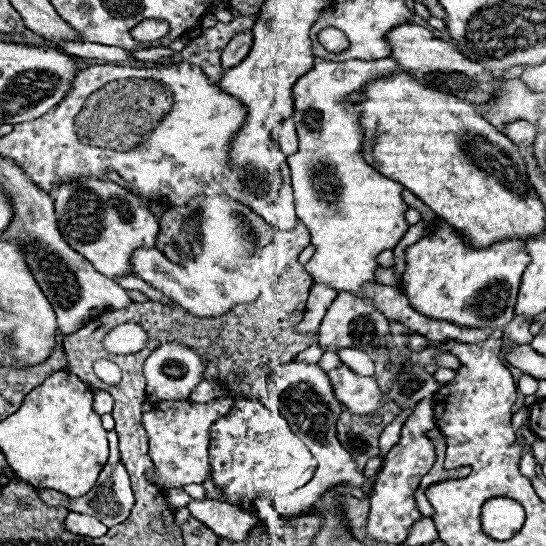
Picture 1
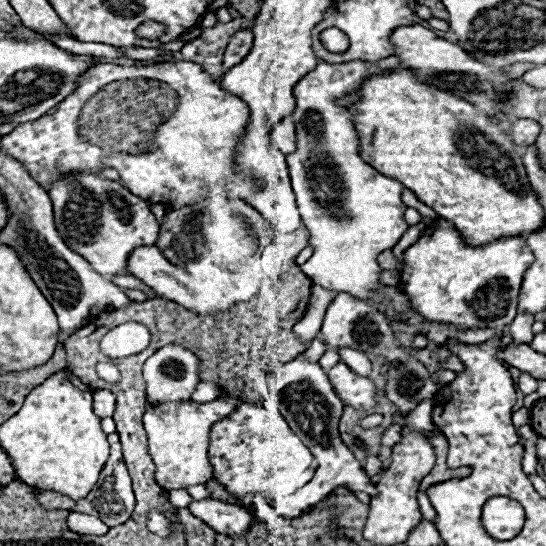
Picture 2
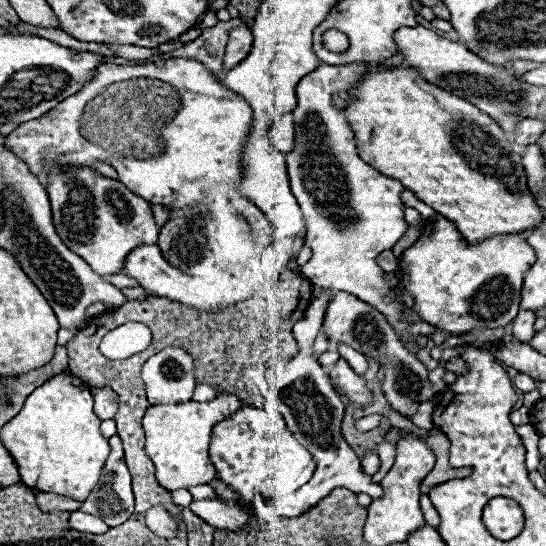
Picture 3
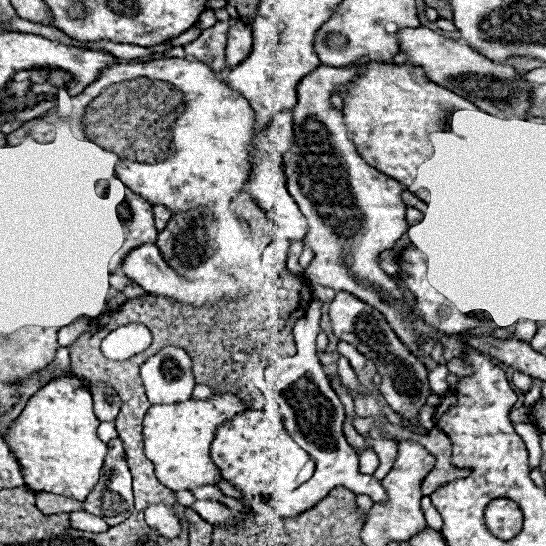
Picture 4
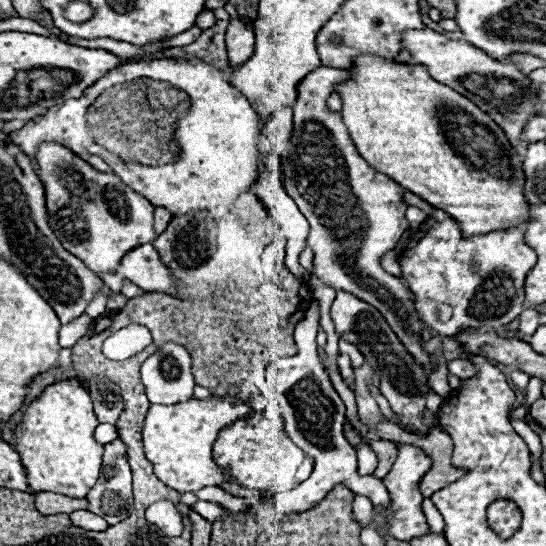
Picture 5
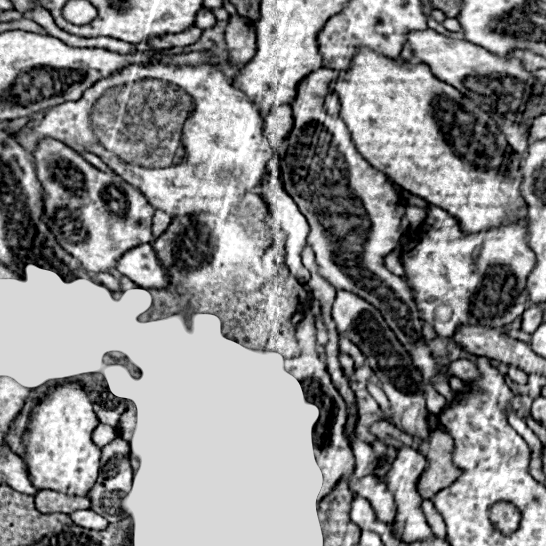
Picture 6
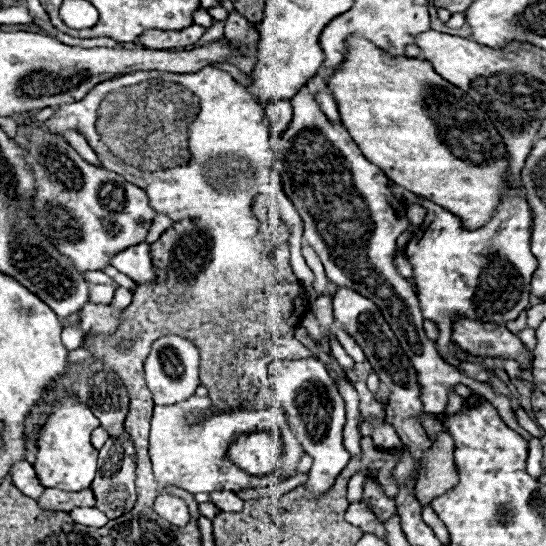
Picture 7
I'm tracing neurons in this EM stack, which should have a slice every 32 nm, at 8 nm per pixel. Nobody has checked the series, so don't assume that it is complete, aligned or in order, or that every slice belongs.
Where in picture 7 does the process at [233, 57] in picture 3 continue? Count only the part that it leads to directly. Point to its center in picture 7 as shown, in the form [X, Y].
[240, 31]

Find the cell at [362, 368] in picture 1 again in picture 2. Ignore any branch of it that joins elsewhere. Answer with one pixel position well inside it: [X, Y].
[358, 361]

